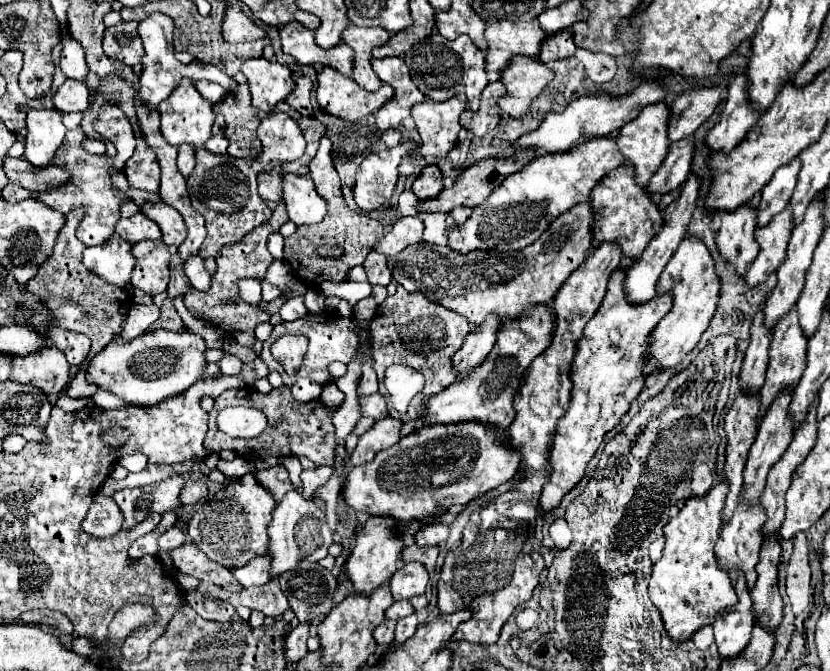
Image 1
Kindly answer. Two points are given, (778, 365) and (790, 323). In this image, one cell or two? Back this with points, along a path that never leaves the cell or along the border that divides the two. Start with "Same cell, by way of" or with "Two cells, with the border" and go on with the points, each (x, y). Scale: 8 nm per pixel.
Same cell, by way of (776, 351), (783, 324)

